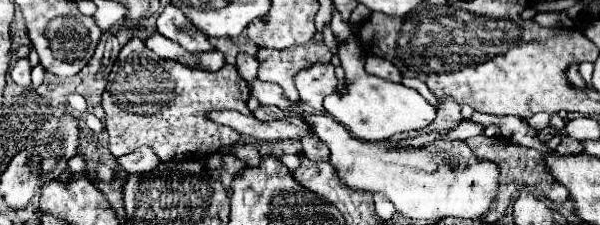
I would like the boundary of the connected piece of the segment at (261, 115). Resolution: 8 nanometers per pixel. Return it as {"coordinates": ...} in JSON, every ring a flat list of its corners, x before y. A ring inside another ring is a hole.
{"coordinates":[[259,106,259,110,253,112,259,120,275,120,281,119,285,116,285,113,275,106],[273,116,273,118,271,118]]}

